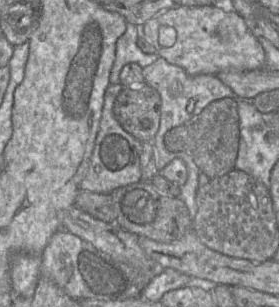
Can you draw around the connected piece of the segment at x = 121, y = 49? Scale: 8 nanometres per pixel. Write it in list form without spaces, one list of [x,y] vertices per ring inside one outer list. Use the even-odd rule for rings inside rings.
[[[128,23],[122,36],[116,41],[115,60],[110,72],[110,84],[120,83],[120,72],[124,65],[128,63],[137,63],[142,68],[155,62],[160,56],[156,53],[145,54],[137,45],[137,39],[140,34],[140,27]]]

